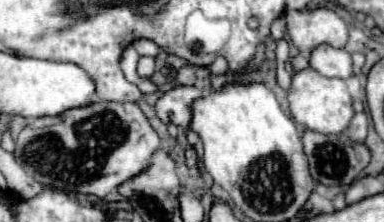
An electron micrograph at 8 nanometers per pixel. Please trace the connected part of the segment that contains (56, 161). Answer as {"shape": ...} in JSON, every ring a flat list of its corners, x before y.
{"shape":[[94,102,86,108,66,110,54,118,36,118,32,120,16,140,16,158,22,158,22,168,30,176,38,176,38,182,44,186,52,186,56,190,66,192,82,192,94,194,98,198,106,198,112,190,116,190,122,182,142,174,150,168,152,154,160,148,160,138,156,130,150,126,148,118,142,110,132,102]]}

